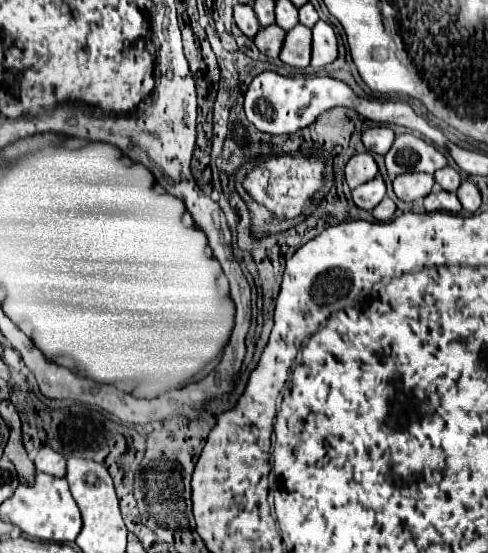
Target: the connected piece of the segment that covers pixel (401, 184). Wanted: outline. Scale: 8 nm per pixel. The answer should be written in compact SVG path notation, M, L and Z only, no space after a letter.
M408 173L408 175L398 175L392 183L394 193L400 201L418 201L424 199L432 187L434 187L434 177L428 173Z

